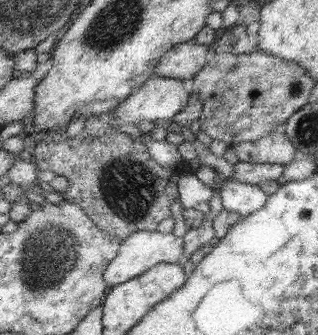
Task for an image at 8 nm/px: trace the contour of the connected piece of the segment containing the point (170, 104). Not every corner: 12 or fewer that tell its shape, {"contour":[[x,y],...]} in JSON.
{"contour":[[155,75],[114,125],[165,124],[189,106],[185,81]]}

